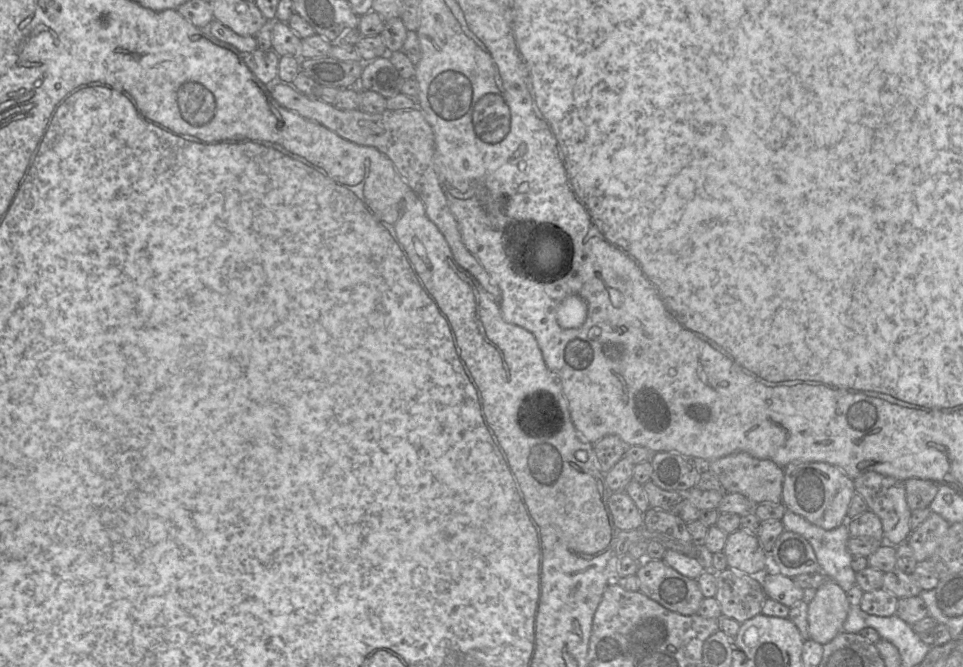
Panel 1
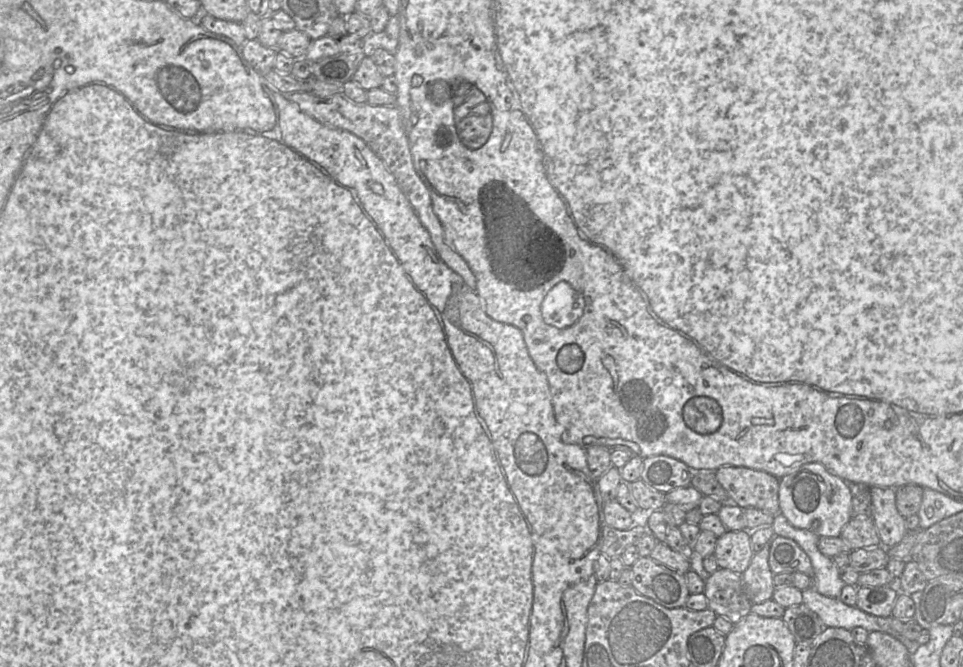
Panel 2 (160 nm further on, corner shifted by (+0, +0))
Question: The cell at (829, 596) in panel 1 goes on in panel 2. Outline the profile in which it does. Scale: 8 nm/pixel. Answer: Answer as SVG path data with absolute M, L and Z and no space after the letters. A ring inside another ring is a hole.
M773 537L768 562L773 574L801 572L813 579L814 570L809 556L790 538Z

